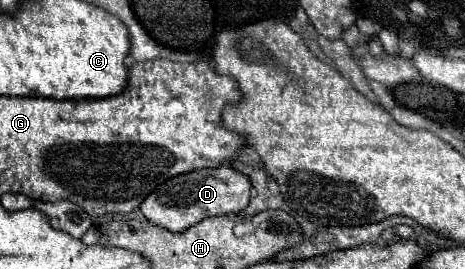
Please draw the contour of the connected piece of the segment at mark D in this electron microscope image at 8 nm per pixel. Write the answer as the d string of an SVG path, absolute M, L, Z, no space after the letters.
M221 165L215 169L197 169L191 173L183 173L171 177L163 185L159 185L141 205L141 213L153 225L159 225L169 231L185 231L191 225L217 215L239 215L245 211L251 199L251 179L229 165Z

